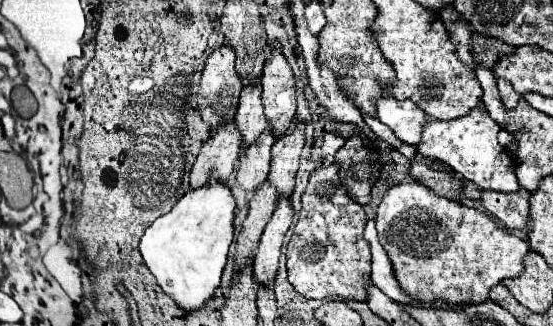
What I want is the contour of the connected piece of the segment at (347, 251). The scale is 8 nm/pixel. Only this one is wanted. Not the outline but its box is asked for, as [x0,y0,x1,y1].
[286,163,370,301]

